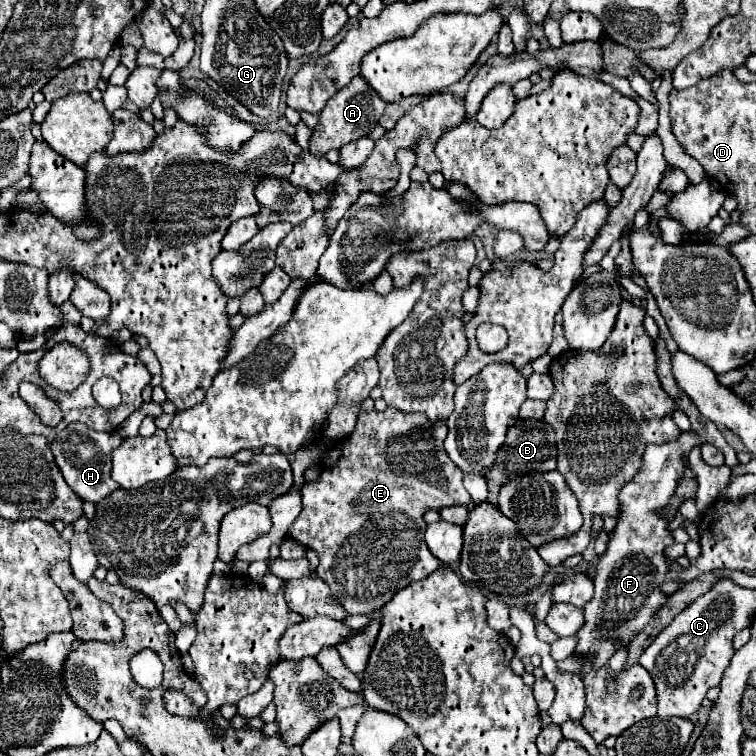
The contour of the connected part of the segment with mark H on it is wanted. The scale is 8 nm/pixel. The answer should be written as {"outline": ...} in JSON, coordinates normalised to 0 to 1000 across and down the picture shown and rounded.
{"outline":[[[94,560],[83,570],[75,573],[67,597],[73,602],[73,610],[91,639],[91,644],[112,663],[131,665],[134,660],[144,657],[144,652],[155,649],[157,642],[147,634],[147,599],[160,589],[163,578],[157,573],[131,573],[118,567],[110,560]]]}

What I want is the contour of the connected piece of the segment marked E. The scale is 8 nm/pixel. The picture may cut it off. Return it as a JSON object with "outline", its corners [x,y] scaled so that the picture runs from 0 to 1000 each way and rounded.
{"outline":[[[528,541],[478,546],[470,570],[438,591],[419,639],[401,644],[401,676],[380,705],[396,721],[419,729],[425,739],[419,761],[438,776],[464,813],[501,808],[525,782],[562,766],[583,750],[583,742],[578,742],[562,721],[560,705],[565,692],[560,689],[560,679],[565,673],[620,665],[612,626],[589,599],[589,578],[589,557],[567,557],[560,546],[530,546]]]}

